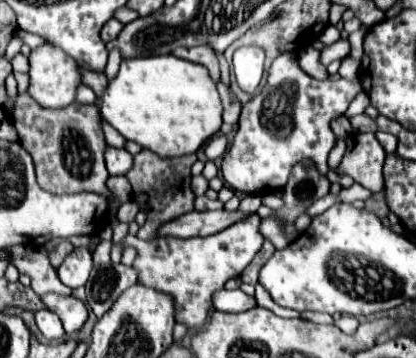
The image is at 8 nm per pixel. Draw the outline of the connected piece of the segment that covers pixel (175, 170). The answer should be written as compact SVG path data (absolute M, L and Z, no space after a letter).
M143 149L141 153L135 155L135 165L127 173L127 179L133 185L133 199L141 205L143 211L147 211L147 223L139 229L137 237L149 239L161 223L173 221L179 215L193 211L195 195L189 187L189 181L191 181L191 165L195 161L197 161L197 155L165 159L165 157L159 157L157 153L147 151L147 149Z

